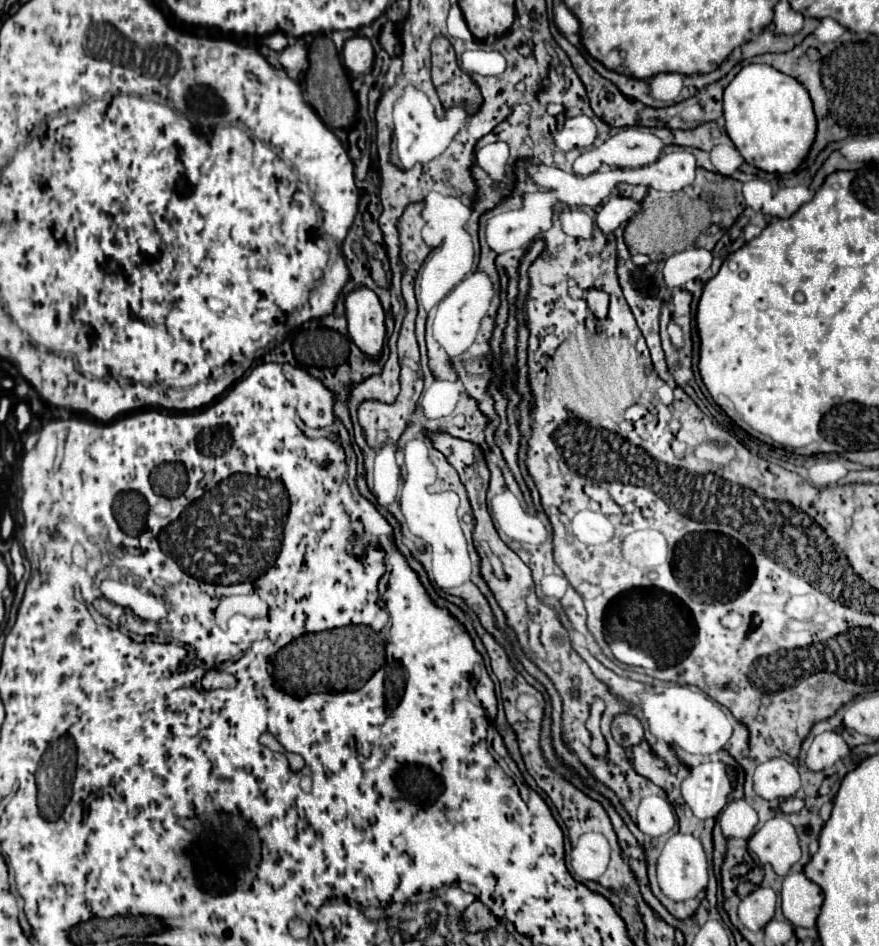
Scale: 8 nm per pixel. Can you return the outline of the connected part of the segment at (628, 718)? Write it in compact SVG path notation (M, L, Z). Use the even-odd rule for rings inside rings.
M631 712L617 714L613 718L611 732L613 732L613 738L617 740L617 744L621 744L623 748L631 748L643 740L641 720L637 716L633 716Z

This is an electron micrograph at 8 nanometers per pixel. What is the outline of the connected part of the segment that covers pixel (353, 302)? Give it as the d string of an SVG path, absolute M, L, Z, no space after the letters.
M369 288L353 290L345 298L349 336L371 360L379 360L385 346L385 312L377 294Z

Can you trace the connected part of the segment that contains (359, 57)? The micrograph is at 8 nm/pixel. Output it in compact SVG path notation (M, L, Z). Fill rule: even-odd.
M353 36L345 42L343 64L351 76L361 76L371 72L373 66L373 46L365 36Z

